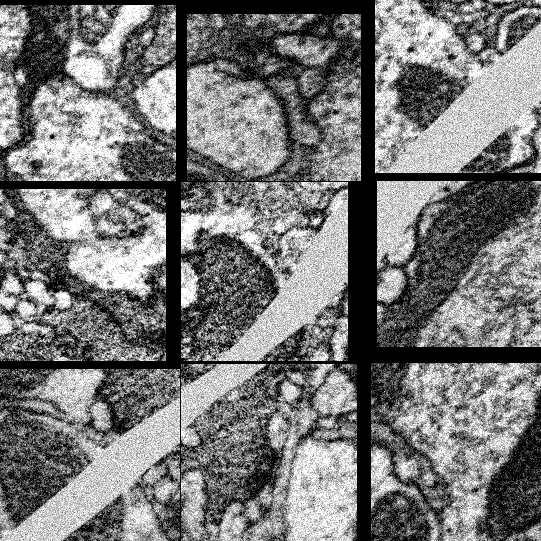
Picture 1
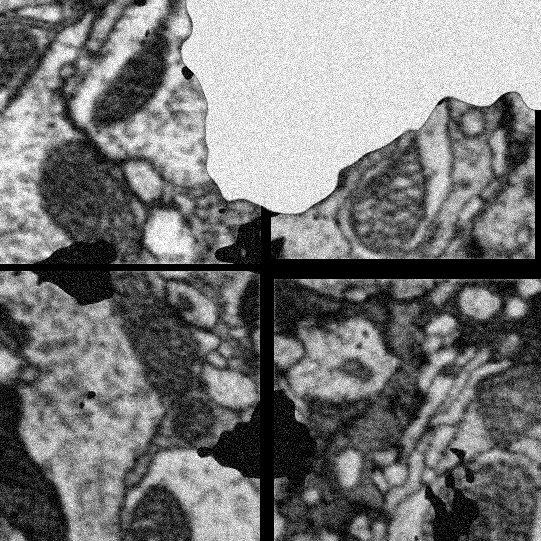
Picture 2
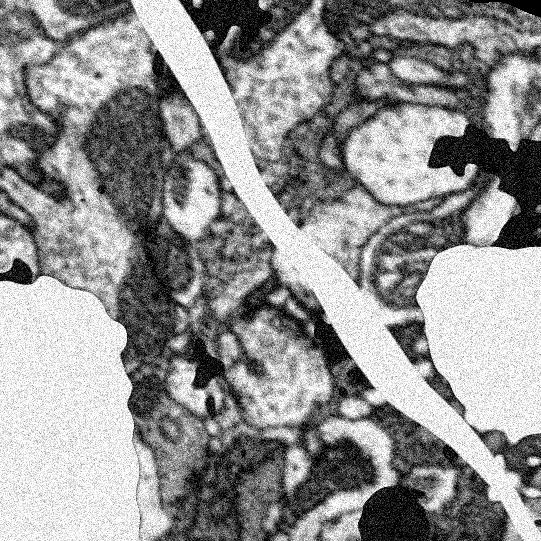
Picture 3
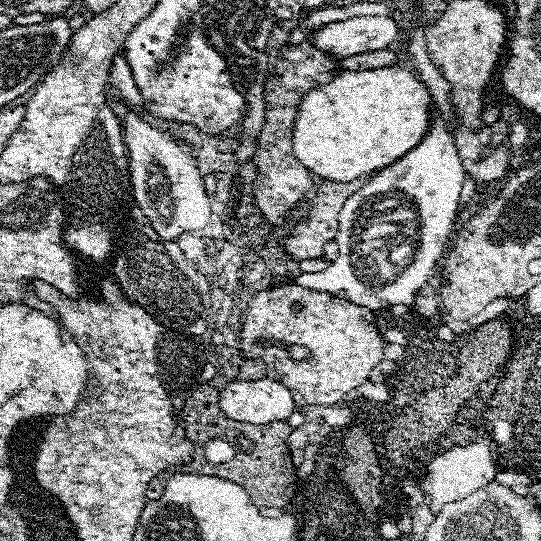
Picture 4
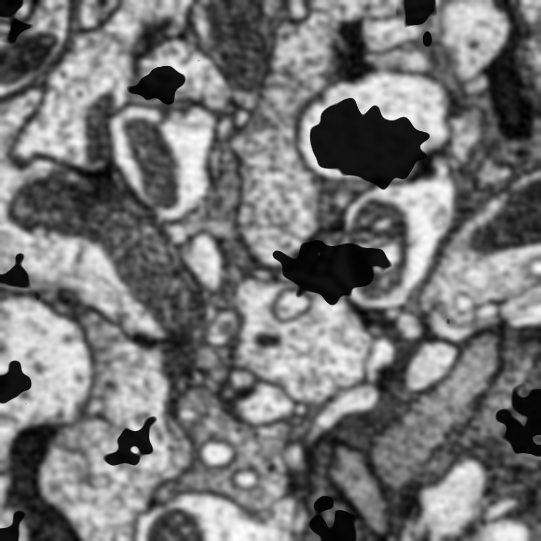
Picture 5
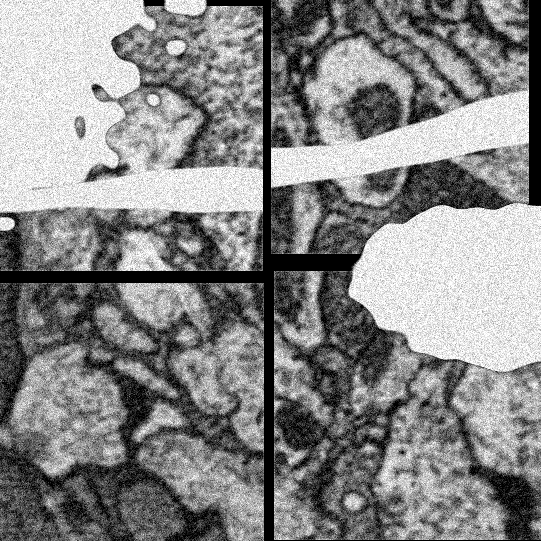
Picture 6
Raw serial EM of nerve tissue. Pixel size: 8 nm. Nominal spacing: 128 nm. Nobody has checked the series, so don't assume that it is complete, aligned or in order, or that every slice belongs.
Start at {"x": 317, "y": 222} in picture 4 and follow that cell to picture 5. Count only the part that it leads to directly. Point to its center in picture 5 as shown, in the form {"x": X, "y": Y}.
{"x": 341, "y": 199}

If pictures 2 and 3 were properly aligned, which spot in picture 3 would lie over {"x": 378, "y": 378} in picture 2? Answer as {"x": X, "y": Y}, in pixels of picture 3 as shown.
{"x": 311, "y": 414}

